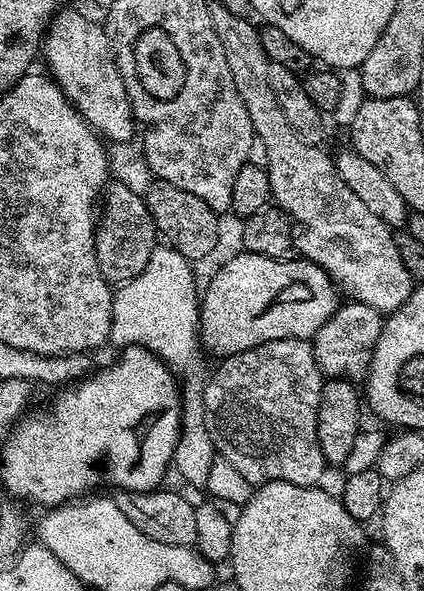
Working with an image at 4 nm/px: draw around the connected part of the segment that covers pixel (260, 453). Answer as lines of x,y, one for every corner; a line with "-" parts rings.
302,338
273,340
265,343
263,346
249,348
245,352
222,359
218,365
219,367
212,372
211,379
207,382
207,387
203,386
201,390
205,408
205,424
208,425
209,436
212,438
212,444
215,446
216,455
233,464
253,488
261,487
267,482
288,482
289,484
301,484
302,486
319,486
322,483
323,470
326,471
328,469
323,449
317,440
317,408
321,404
321,388
325,381
325,375
319,369
312,343

